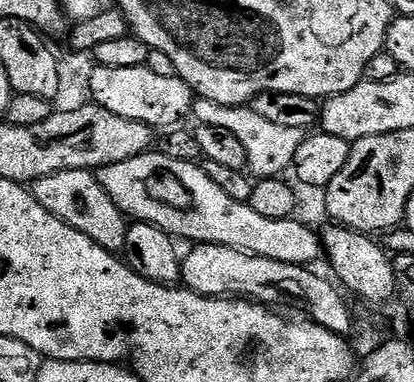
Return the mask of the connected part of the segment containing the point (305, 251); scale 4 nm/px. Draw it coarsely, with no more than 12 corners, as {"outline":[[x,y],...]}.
{"outline":[[147,152],[96,171],[127,219],[293,266],[313,229],[264,220],[194,162]]}

